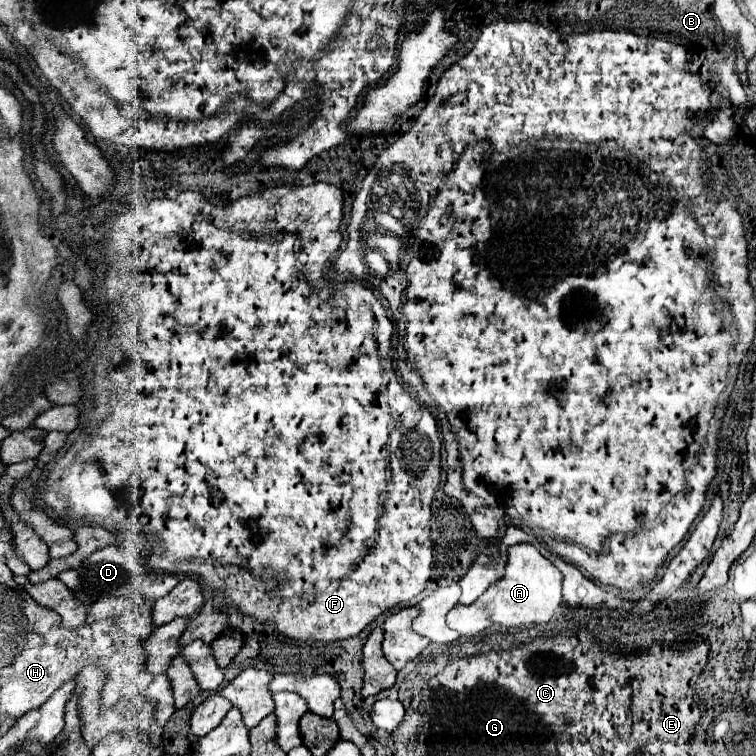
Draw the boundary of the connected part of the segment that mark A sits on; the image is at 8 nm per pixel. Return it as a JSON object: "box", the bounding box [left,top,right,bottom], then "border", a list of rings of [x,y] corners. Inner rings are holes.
{"box":[447,544,563,636],"border":[[[531,544],[511,546],[505,576],[489,586],[489,590],[477,602],[469,606],[455,606],[447,614],[447,624],[463,636],[475,636],[491,624],[501,624],[505,628],[523,624],[547,624],[563,601],[562,581],[561,572],[557,572],[557,568],[553,568],[553,564],[541,556],[537,548]]]}

